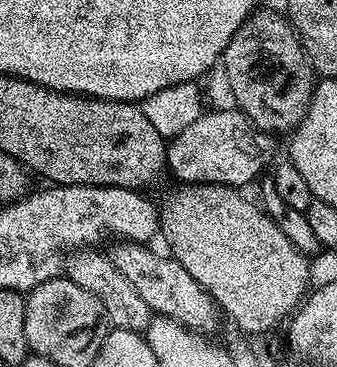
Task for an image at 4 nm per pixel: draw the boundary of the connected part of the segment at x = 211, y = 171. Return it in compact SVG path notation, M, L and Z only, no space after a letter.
M233 110L202 112L195 124L183 128L183 132L168 143L167 170L178 178L178 183L213 182L216 186L245 188L248 182L256 183L262 177L265 165L267 168L274 161L274 135L258 130Z

